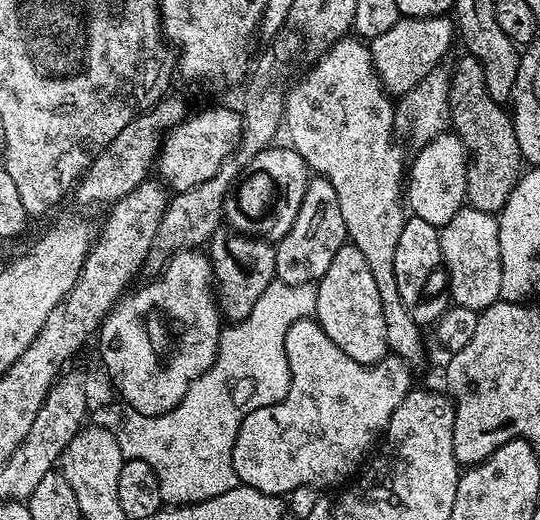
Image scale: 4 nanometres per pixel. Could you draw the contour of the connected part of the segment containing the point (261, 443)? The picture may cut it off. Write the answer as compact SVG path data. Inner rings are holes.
M314 318L297 320L288 326L284 354L288 358L290 371L288 394L280 403L252 410L252 414L244 418L234 439L234 472L245 487L279 498L305 484L319 490L330 490L326 488L334 488L342 483L345 485L363 467L372 449L383 439L396 406L400 406L400 402L404 402L406 395L411 392L411 365L393 354L375 364L352 362L352 358L348 358L348 354L344 354L344 350L340 350L340 346L336 346L328 334L324 334Z

